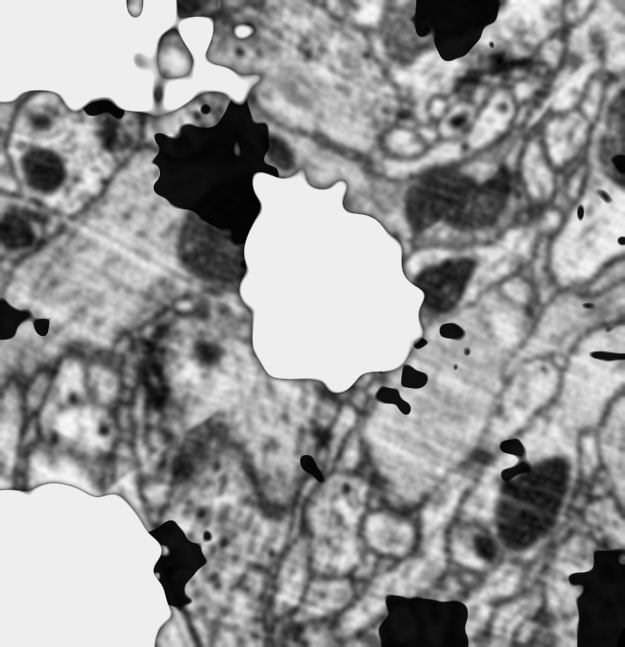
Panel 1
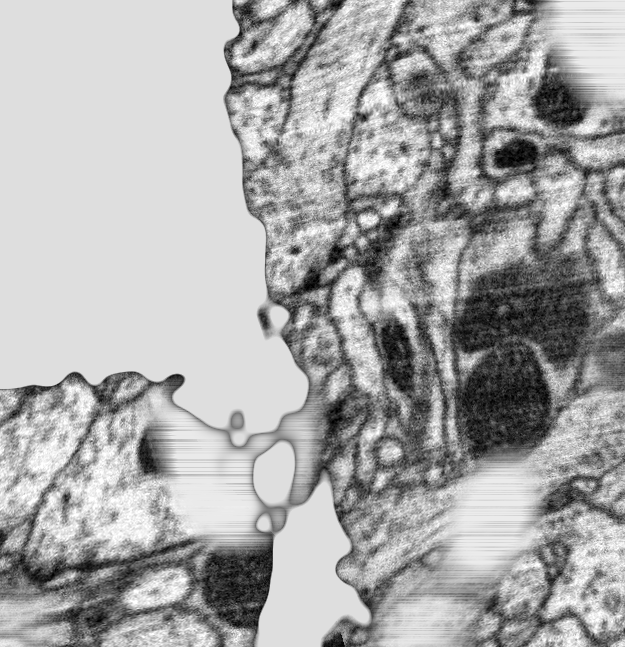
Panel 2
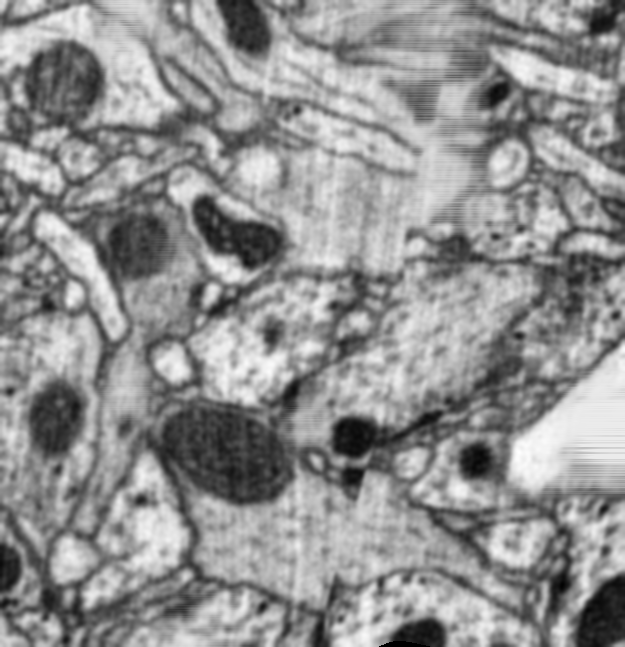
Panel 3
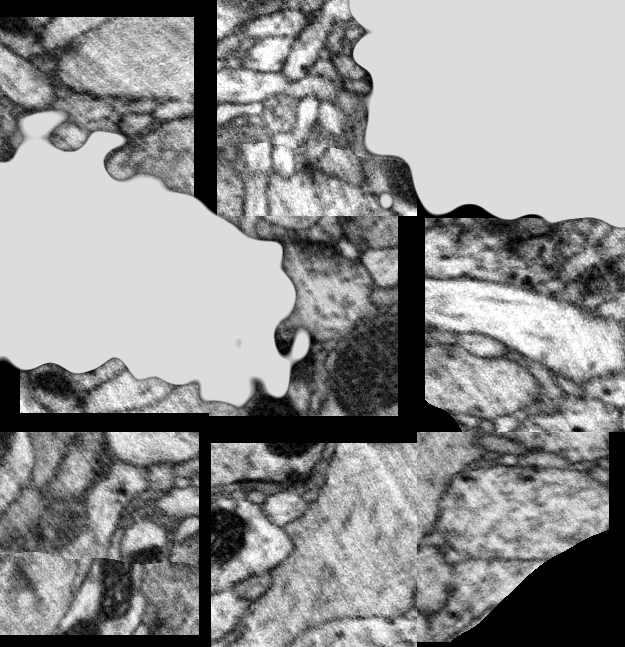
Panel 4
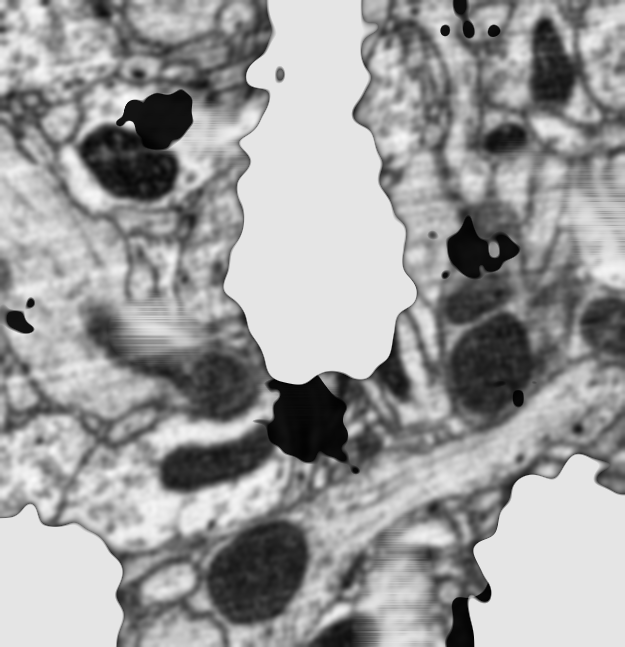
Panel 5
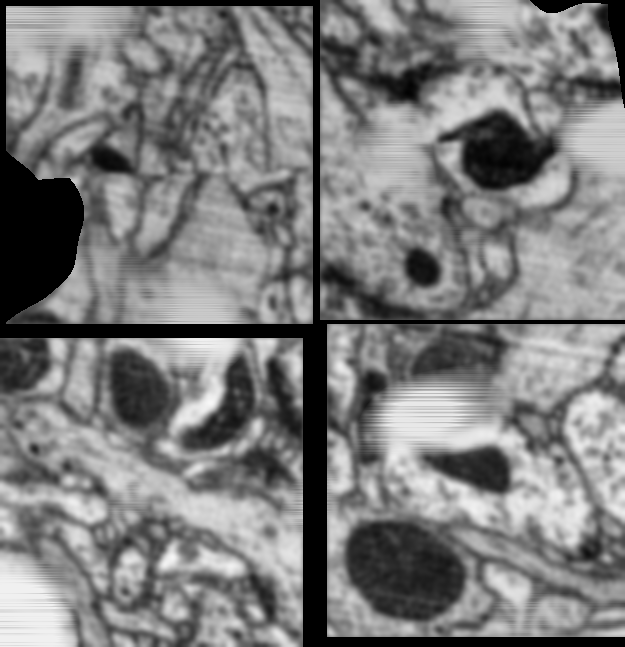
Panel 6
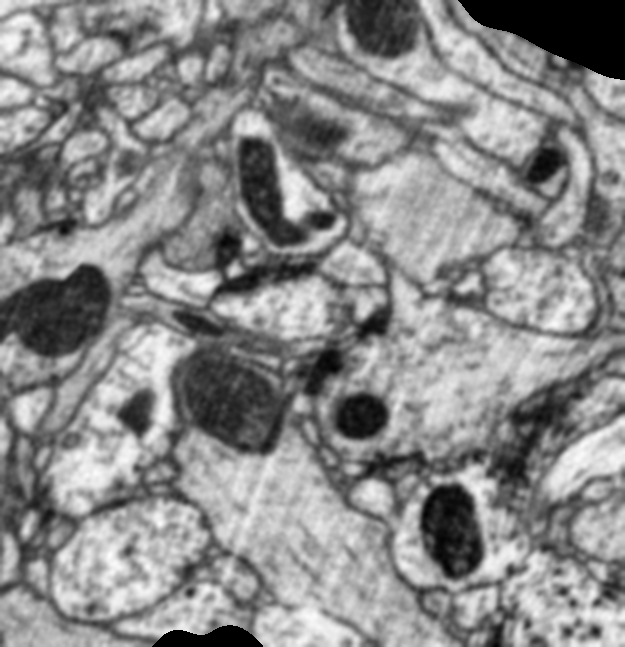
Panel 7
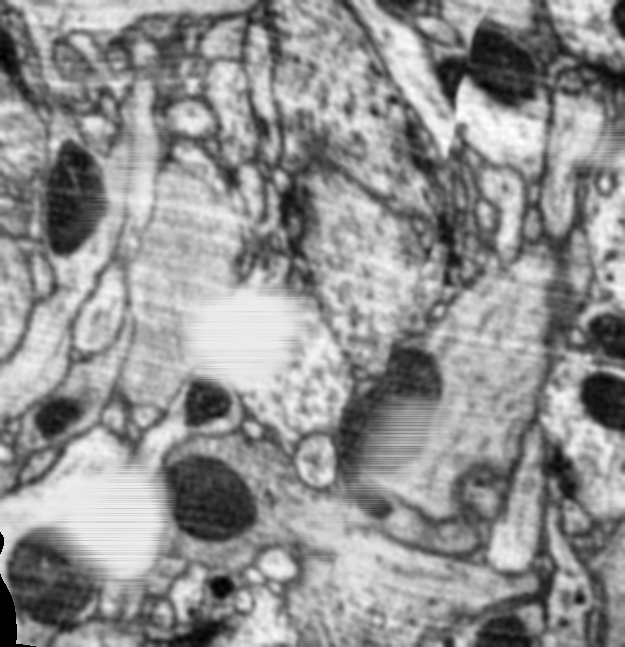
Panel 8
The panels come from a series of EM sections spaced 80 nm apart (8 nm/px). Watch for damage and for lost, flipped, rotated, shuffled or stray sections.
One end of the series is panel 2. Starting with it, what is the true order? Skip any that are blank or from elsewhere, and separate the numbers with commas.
2, 5, 6, 7, 4, 3, 1, 8

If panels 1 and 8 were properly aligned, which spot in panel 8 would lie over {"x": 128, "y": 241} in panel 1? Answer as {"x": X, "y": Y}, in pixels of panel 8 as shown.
{"x": 496, "y": 353}

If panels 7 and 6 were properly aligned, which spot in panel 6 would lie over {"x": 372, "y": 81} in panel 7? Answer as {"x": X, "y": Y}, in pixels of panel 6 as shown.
{"x": 75, "y": 355}

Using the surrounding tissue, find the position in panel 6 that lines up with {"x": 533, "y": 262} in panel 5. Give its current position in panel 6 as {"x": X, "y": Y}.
{"x": 108, "y": 275}

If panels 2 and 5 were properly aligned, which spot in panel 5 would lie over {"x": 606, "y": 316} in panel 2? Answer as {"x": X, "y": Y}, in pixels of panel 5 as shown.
{"x": 601, "y": 291}

